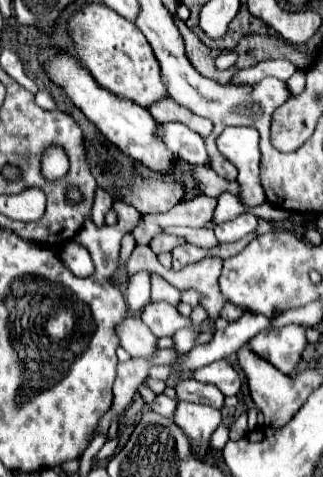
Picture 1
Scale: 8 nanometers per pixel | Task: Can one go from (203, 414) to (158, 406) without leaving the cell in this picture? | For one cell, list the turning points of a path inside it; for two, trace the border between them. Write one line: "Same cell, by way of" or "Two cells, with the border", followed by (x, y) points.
Two cells, with the border (173, 419), (174, 410), (176, 410), (178, 402)

